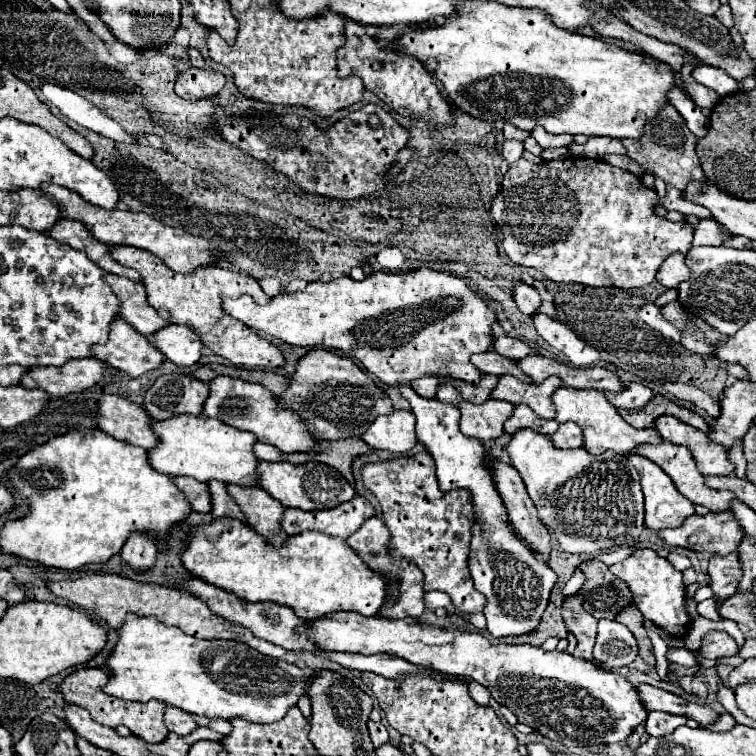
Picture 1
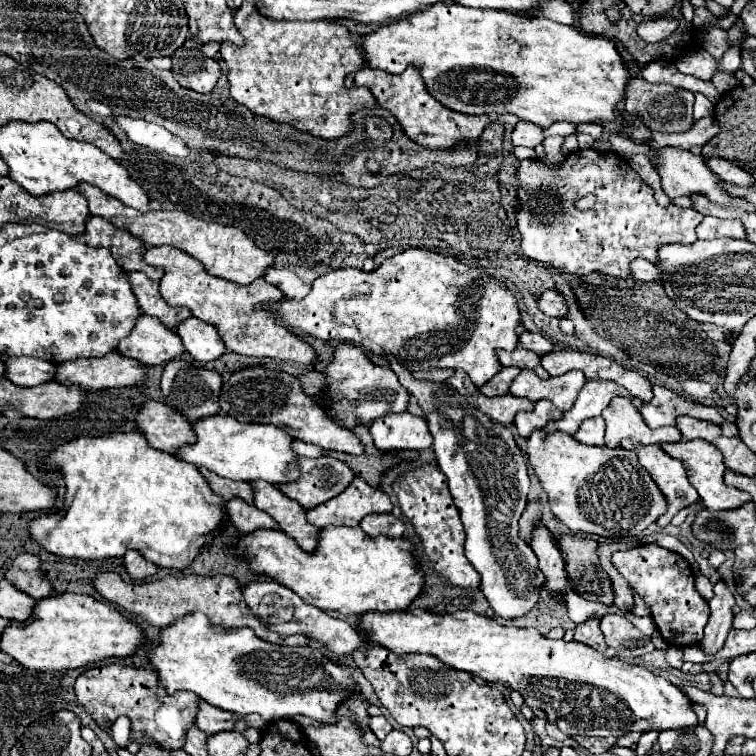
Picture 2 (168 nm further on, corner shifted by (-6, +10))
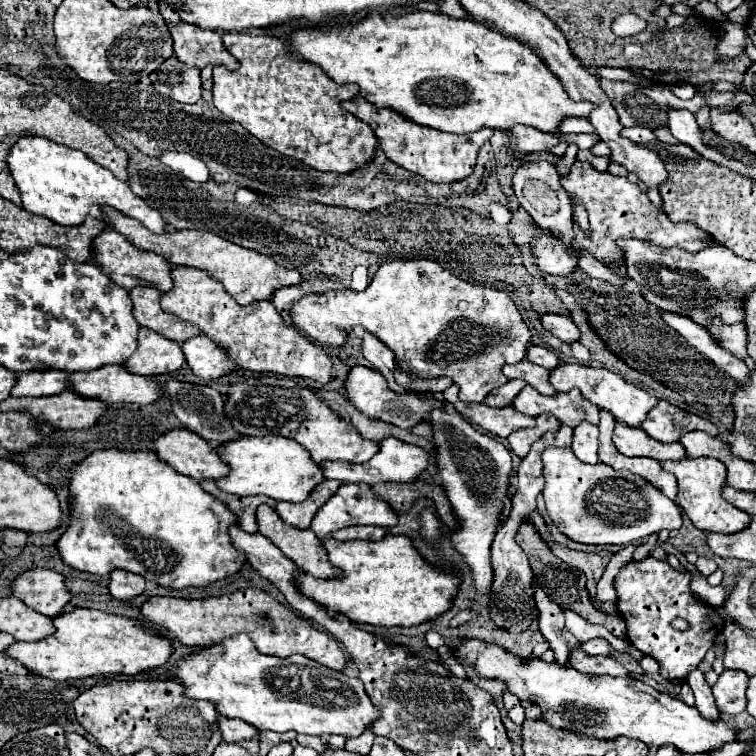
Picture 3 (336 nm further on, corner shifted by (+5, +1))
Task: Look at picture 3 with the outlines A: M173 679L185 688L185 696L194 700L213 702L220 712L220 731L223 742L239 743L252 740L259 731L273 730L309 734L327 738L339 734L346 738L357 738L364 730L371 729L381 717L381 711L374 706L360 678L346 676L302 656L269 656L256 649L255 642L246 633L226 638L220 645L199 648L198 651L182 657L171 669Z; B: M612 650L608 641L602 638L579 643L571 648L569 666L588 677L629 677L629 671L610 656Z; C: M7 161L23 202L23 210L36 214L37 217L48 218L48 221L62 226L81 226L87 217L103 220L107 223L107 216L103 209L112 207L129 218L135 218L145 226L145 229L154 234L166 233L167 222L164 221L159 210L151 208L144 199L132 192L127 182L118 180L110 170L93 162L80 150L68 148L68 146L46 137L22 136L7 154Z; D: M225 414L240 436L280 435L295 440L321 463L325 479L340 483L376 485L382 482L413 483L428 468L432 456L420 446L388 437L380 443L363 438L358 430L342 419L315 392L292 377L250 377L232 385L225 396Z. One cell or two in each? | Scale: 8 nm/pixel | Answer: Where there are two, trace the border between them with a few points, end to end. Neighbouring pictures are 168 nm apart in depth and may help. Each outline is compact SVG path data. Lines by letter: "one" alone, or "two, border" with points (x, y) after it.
A: two, border (221, 716), (238, 718), (259, 730)
B: two, border (578, 645), (589, 656), (609, 656)
C: one
D: two, border (379, 443), (377, 451), (365, 461), (359, 463), (343, 460), (324, 460), (320, 462)

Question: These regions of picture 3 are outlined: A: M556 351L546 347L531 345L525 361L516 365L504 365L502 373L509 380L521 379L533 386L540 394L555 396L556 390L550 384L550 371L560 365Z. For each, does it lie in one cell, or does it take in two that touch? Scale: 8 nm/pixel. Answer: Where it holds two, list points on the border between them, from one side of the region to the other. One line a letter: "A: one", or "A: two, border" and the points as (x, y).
A: two, border (526, 359), (538, 364), (550, 370)

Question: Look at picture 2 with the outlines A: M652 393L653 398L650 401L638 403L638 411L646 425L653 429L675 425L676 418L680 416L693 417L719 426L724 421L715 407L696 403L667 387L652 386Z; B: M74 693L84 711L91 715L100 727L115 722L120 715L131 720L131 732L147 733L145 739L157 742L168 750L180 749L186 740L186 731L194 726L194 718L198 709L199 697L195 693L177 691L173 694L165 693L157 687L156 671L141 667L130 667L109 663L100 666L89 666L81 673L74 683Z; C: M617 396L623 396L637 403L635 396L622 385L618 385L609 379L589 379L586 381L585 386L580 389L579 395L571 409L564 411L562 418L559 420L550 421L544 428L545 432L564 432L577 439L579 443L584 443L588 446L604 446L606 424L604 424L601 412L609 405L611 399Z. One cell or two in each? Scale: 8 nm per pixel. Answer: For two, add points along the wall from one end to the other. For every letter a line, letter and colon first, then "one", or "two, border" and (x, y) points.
A: one
B: one
C: two, border (600, 416), (595, 415), (586, 418), (572, 436)

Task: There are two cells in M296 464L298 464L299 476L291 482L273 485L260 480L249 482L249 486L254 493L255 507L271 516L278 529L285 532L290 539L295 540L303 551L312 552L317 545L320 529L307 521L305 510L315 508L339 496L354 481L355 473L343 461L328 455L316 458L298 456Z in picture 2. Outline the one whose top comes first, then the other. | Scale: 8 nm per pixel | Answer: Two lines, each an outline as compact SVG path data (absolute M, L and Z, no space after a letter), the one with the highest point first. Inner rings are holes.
M328 455L316 458L298 456L296 464L298 464L299 476L291 482L278 484L278 487L289 499L297 501L302 509L315 508L317 505L339 496L355 479L355 473L353 473L353 470L348 465Z
M251 481L249 486L254 493L253 504L274 519L278 529L305 552L312 552L318 542L320 529L306 519L305 510L295 500L279 490L278 485L267 481Z

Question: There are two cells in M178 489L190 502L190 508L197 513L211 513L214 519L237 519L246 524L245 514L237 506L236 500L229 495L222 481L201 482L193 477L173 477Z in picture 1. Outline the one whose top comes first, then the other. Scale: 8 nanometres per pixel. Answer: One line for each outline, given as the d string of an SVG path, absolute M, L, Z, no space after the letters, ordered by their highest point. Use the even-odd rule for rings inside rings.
M173 477L178 489L190 502L190 508L197 513L210 513L212 511L212 497L208 483L201 482L193 477Z
M213 480L208 482L208 487L212 497L212 511L210 513L213 514L214 519L237 519L246 524L245 514L241 512L232 495L229 495L225 483Z

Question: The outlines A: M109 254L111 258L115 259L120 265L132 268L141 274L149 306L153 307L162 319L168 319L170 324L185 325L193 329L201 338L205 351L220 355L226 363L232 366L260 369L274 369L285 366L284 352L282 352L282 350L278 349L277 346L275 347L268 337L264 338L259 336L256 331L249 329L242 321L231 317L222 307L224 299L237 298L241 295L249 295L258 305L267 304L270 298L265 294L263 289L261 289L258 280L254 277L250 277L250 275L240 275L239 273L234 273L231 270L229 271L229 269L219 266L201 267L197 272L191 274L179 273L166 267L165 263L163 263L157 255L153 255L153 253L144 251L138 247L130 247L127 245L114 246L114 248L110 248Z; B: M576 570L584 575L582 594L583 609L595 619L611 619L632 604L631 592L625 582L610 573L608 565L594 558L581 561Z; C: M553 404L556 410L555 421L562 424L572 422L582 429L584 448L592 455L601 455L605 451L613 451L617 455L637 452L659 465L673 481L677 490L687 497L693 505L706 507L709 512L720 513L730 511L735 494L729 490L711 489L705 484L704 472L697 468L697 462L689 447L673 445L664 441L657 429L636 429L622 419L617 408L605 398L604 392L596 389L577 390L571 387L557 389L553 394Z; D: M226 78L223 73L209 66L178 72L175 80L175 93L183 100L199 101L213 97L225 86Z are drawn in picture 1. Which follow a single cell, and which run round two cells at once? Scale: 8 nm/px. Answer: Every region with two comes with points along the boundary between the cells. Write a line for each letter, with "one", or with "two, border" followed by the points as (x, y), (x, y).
A: one
B: one
C: two, border (664, 441), (659, 444), (641, 444), (636, 451)
D: one

